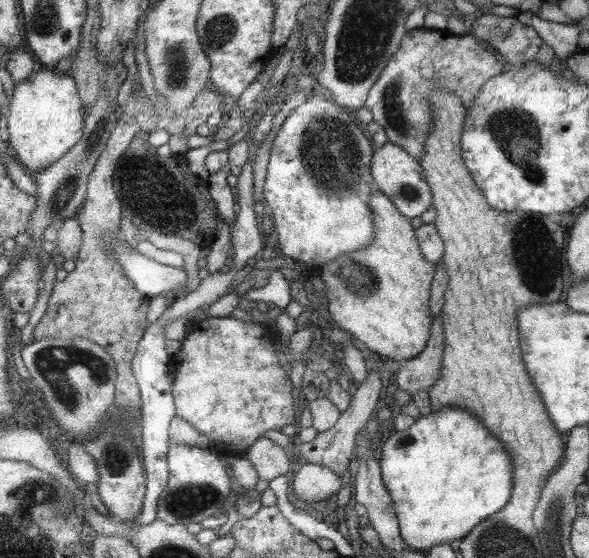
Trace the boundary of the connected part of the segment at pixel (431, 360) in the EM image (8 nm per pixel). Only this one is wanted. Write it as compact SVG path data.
M436 315L432 321L432 335L426 340L423 352L399 367L394 379L397 387L410 394L410 397L420 390L428 391L440 376L443 343L442 317Z

